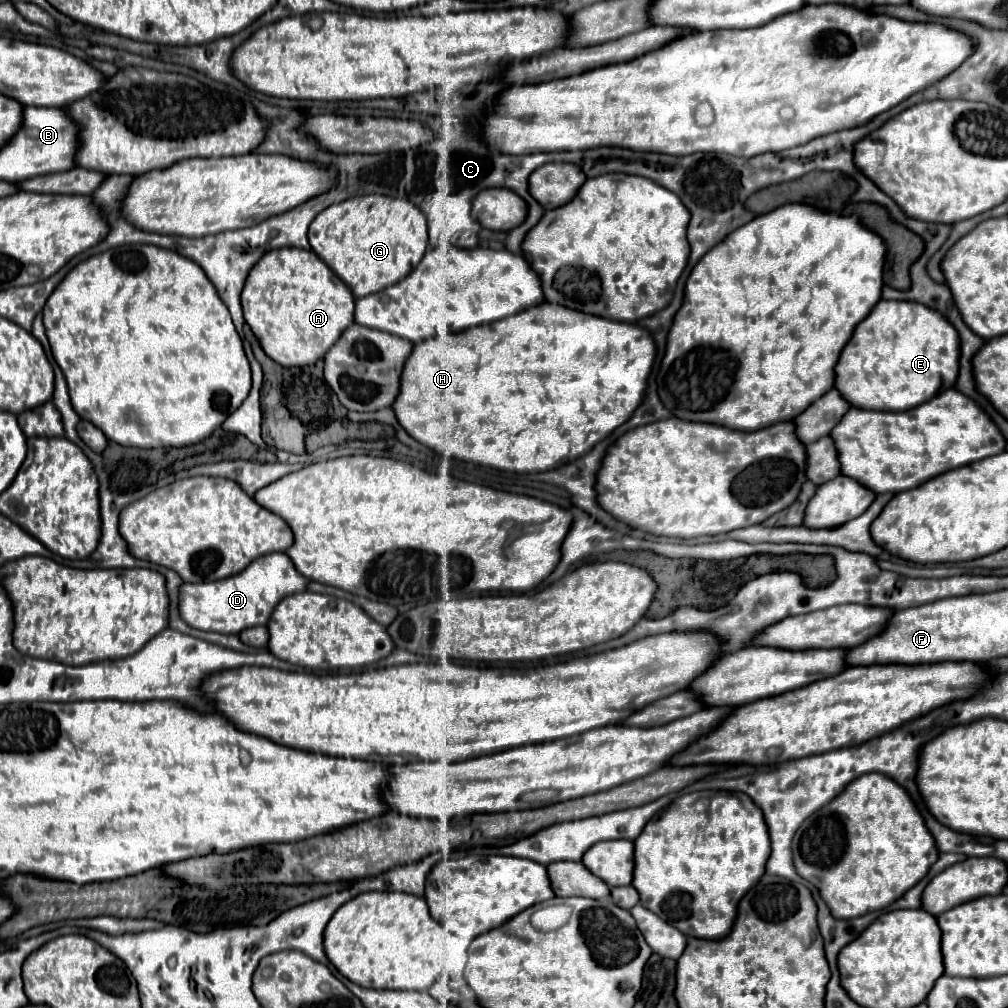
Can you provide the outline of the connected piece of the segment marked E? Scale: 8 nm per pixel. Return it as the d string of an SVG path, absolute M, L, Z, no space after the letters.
M880 300L874 310L862 320L850 342L844 346L836 364L836 388L850 398L856 408L868 410L908 410L922 402L928 402L942 390L950 390L956 384L960 370L960 336L956 328L936 310L900 300Z

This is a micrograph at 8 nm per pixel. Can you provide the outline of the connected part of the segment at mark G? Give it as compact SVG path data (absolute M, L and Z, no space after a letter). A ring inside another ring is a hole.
M380 194L356 195L342 204L328 206L310 224L308 240L328 268L346 282L354 298L376 294L404 280L428 248L426 218L420 208L408 200Z

